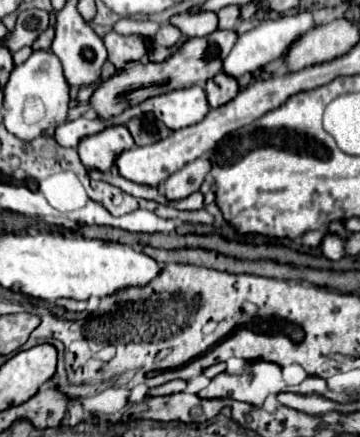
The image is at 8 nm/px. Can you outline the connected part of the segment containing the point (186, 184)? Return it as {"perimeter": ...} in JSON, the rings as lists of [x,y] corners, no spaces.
{"perimeter":[[[199,157],[191,163],[187,163],[183,169],[175,171],[165,181],[165,197],[167,199],[183,199],[191,193],[199,191],[205,177],[211,173],[211,161],[209,157]]]}

